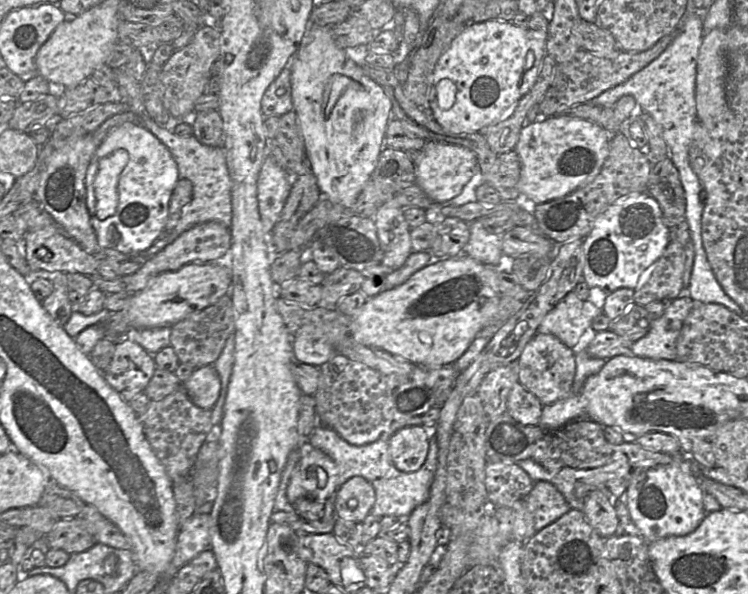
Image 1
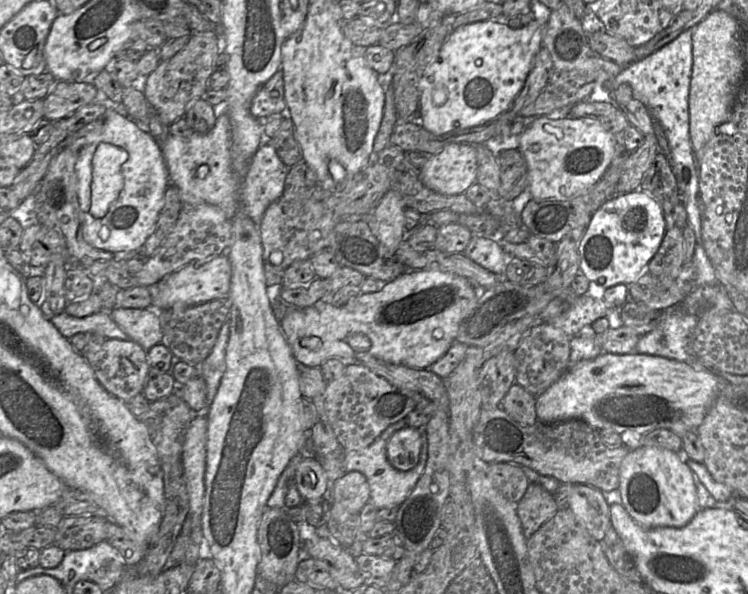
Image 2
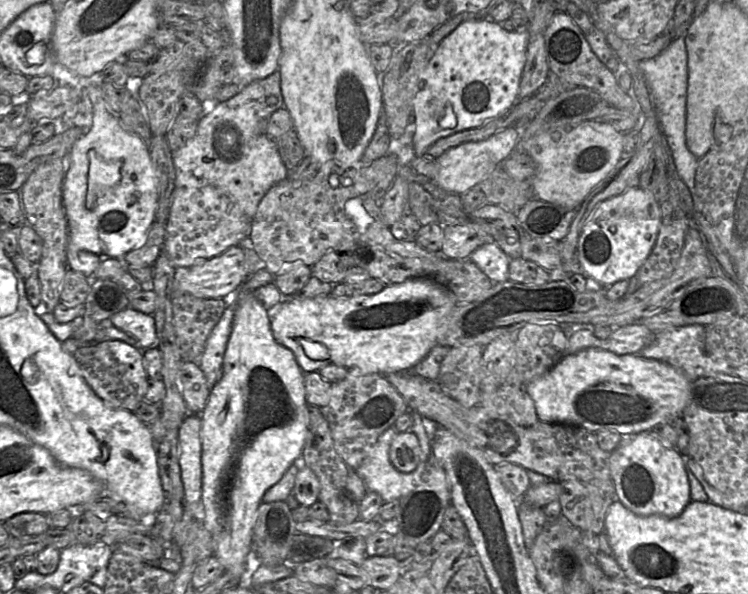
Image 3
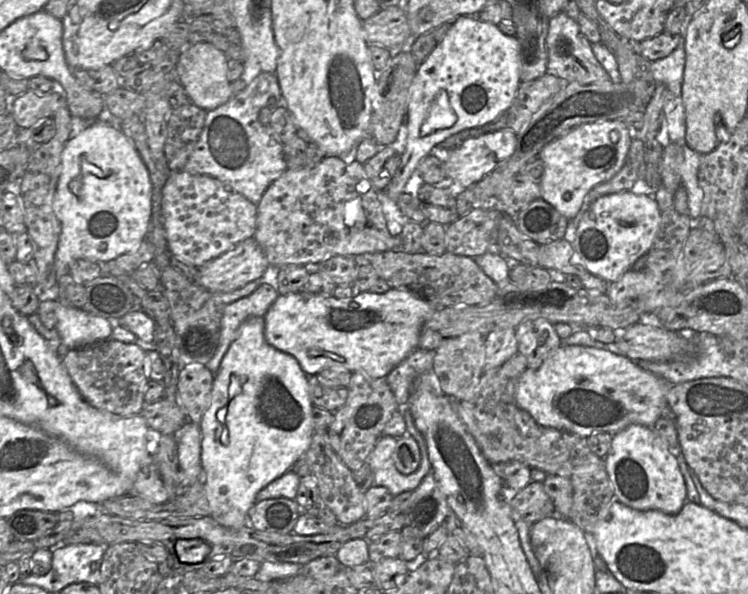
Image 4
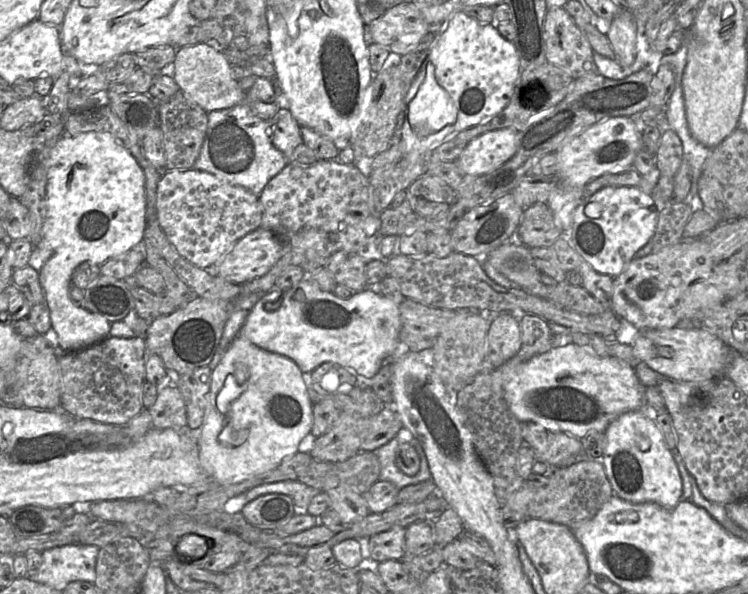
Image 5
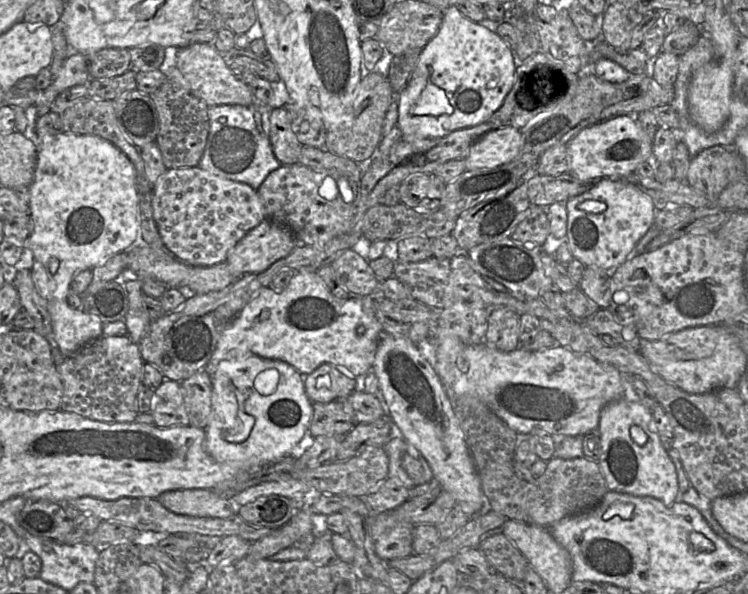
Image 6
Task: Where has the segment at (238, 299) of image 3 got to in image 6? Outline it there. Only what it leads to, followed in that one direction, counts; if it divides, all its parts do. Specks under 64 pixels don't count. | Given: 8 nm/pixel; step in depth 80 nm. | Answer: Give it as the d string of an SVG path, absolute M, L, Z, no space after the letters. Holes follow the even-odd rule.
M257 355L244 356L243 359L225 359L219 362L211 382L211 415L204 428L205 449L219 463L271 465L289 455L309 429L313 404L306 394L302 374L287 362Z

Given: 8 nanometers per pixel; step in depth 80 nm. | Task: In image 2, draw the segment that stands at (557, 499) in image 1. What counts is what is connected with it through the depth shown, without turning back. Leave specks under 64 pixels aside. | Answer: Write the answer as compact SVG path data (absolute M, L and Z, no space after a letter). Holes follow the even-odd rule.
M530 483L522 499L516 504L525 538L528 540L558 509L554 494L539 484Z

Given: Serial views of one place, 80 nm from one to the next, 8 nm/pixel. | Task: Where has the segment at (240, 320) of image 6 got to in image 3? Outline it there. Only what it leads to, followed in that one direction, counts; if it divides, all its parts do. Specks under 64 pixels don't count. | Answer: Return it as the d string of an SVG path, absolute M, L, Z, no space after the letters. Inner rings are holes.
M412 278L386 285L373 295L362 294L350 298L284 298L278 303L278 310L270 319L270 326L274 338L293 353L304 374L334 364L348 370L359 369L365 373L386 375L410 371L421 361L437 345L439 331L457 304L453 294L445 287L429 279Z

